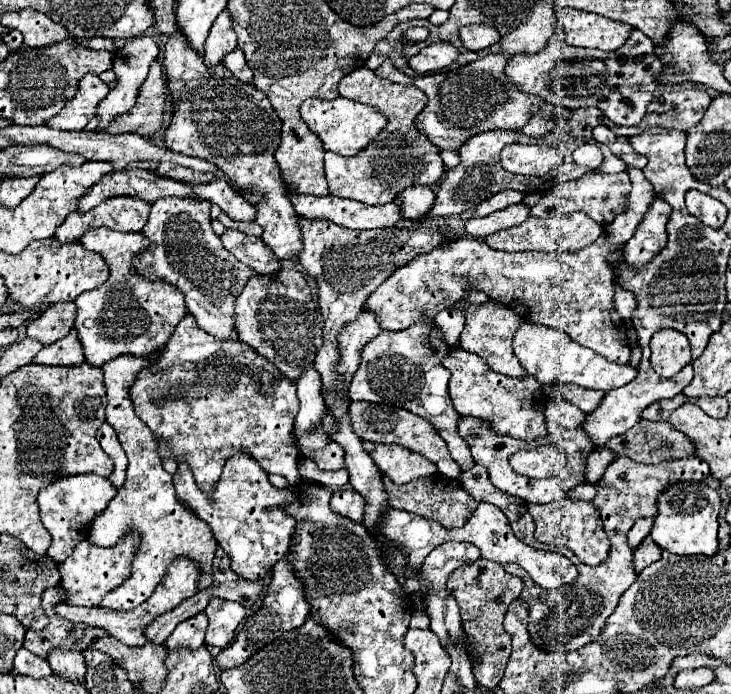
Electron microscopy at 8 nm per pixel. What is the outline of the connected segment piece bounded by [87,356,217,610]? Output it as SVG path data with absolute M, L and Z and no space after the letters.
M119 356L117 360L109 360L109 364L105 364L103 368L107 388L107 422L115 428L119 442L129 458L129 466L127 480L119 488L119 496L113 498L109 506L95 516L87 540L91 544L111 548L131 532L137 532L141 538L141 546L133 556L131 576L125 578L125 582L119 588L107 592L99 602L99 606L113 610L131 610L145 602L161 582L165 568L177 556L191 556L191 560L199 564L201 578L197 589L204 589L213 582L212 563L217 550L215 534L205 520L197 518L177 500L171 474L163 470L161 458L157 456L157 444L153 440L153 434L139 420L129 400L129 384L133 384L133 376L137 376L137 372L153 360L153 356L149 356L149 360L137 360L137 356Z

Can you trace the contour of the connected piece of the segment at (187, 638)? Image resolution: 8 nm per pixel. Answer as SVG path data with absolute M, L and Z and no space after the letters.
M201 612L193 618L177 624L175 632L171 632L165 646L169 650L179 650L179 648L197 650L205 644L205 628L207 628L207 616L205 616L205 612Z

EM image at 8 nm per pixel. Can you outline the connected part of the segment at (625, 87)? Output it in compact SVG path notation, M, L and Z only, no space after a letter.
M637 28L631 30L631 36L615 52L605 52L597 48L577 48L567 42L549 42L545 50L535 54L517 54L507 62L507 76L513 84L519 84L521 90L539 94L541 98L565 106L597 106L605 116L617 126L637 126L653 92L659 86L659 76L663 72L661 60L657 60L655 44Z

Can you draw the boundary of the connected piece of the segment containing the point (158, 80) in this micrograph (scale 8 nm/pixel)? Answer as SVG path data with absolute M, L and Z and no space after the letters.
M155 60L151 64L149 76L139 88L135 106L115 116L115 120L105 128L109 134L139 134L143 138L151 138L163 124L163 112L165 112L165 100L167 100L167 82L163 76L163 64L161 60Z

